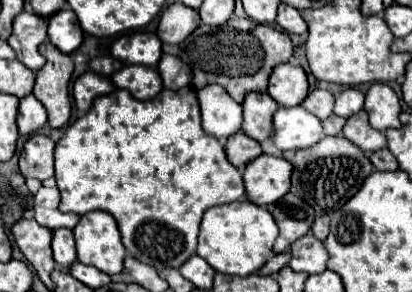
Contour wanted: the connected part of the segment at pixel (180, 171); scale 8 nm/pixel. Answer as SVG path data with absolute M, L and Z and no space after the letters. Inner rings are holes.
M191 86L183 90L161 90L157 98L145 102L133 98L127 90L99 96L91 110L77 118L57 142L55 178L61 192L61 212L79 216L93 210L109 212L117 220L127 252L157 270L177 270L183 262L195 256L203 212L213 204L235 202L245 194L241 172L227 162L223 144L203 132L197 94Z

